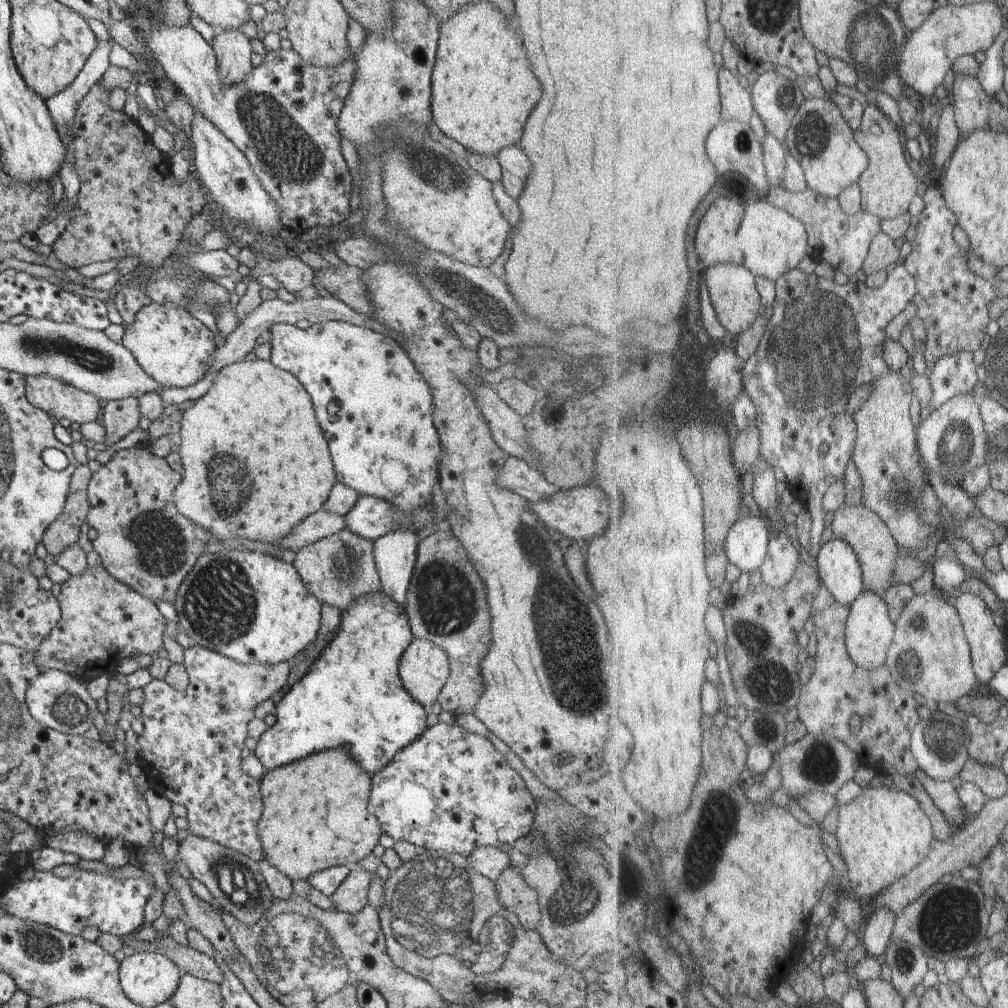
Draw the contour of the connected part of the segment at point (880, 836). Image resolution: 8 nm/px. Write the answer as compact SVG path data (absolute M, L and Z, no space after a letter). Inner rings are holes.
M867 785L853 801L840 806L841 821L836 835L848 864L849 876L858 896L877 898L928 858L936 840L934 824L920 800L891 787Z

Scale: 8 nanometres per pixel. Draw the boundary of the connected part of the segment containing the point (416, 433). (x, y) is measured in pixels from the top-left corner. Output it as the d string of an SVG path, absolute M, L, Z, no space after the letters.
M346 321L312 323L305 330L276 323L268 330L273 338L269 360L292 373L311 396L317 421L329 444L337 482L352 487L359 495L387 500L403 516L437 504L439 498L432 490L438 481L442 446L433 423L432 393L400 344L384 332Z

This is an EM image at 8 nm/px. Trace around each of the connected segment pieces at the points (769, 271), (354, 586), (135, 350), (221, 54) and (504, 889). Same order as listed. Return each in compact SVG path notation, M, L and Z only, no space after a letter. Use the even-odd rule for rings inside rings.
M764 196L760 201L748 205L747 215L748 220L744 220L740 238L748 242L748 268L752 268L758 278L779 281L798 269L804 258L810 256L810 234L806 223L790 211L776 206Z
M347 528L298 549L295 551L295 559L292 563L308 590L316 595L322 603L337 606L341 612L344 612L360 595L381 590L379 572L373 555L373 541L355 535Z
M154 302L144 305L135 316L132 324L124 325L122 343L138 361L138 364L162 388L184 388L196 384L207 374L207 366L211 362L211 354L215 351L215 334L205 327L196 317L193 317L187 308L181 309L179 305L159 305Z
M238 29L216 31L212 47L217 60L219 80L223 85L241 83L243 80L246 80L250 72L252 72L253 67L250 58L252 58L253 48L251 47L250 41L251 40Z
M514 866L506 867L495 880L495 893L499 903L513 911L522 928L534 931L540 922L536 889L528 886L520 871Z

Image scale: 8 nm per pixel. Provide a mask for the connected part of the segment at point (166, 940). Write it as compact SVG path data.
M165 936L155 940L156 948L168 957L178 968L199 979L206 979L219 985L223 981L223 972L214 958L198 953L190 945L178 944L172 937Z

